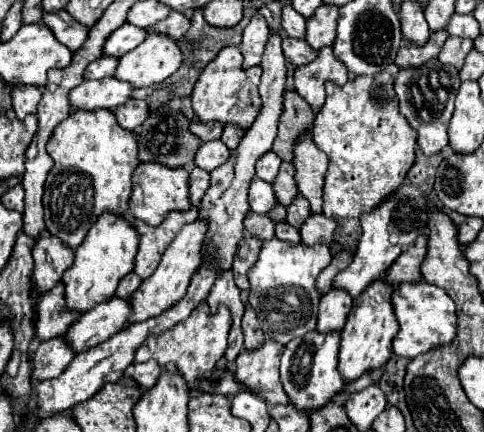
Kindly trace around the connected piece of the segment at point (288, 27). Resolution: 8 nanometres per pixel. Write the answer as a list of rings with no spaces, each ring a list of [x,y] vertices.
[[[291,5],[283,7],[283,31],[289,37],[297,37],[297,39],[305,39],[305,33],[307,33],[307,19],[295,13]]]

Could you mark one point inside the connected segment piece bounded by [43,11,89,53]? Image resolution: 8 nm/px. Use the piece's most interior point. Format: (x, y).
(72, 34)

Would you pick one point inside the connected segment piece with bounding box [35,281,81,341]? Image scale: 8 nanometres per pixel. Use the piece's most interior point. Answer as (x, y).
(53, 319)

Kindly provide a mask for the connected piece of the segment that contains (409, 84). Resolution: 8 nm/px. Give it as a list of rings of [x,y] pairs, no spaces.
[[[437,59],[421,65],[419,69],[401,69],[395,77],[395,93],[399,97],[401,115],[417,131],[417,145],[425,155],[437,155],[449,145],[447,125],[453,115],[453,101],[459,91],[459,71],[451,65],[443,65]]]

